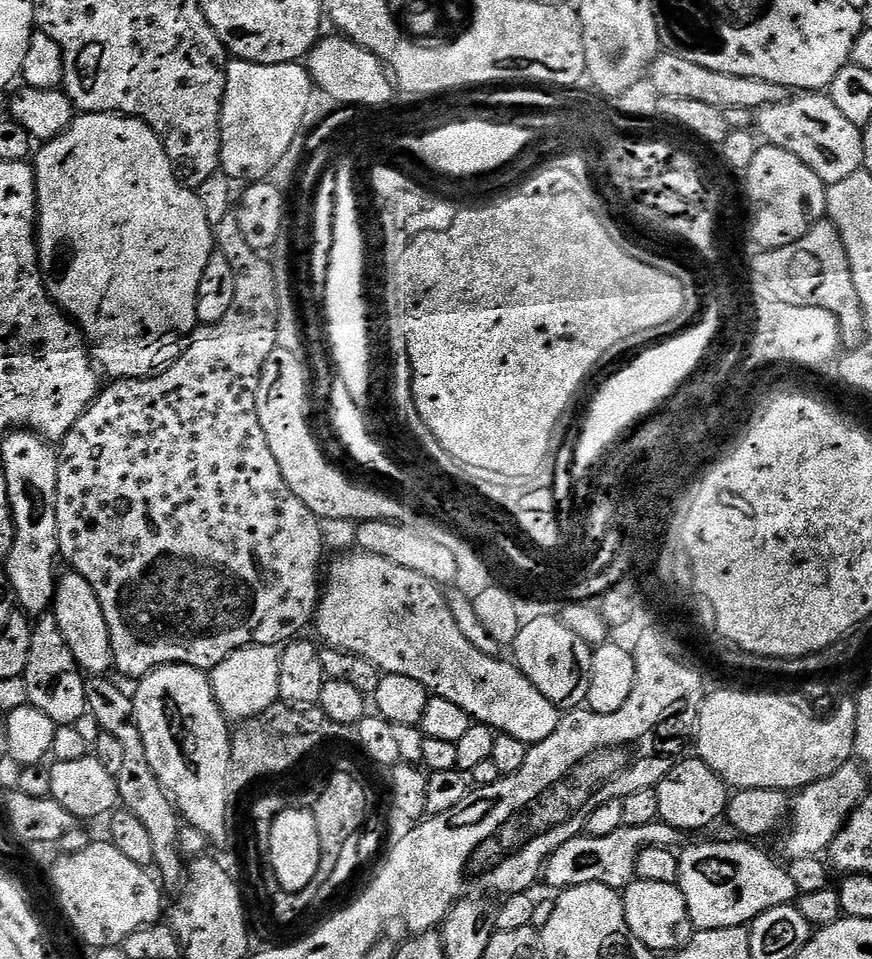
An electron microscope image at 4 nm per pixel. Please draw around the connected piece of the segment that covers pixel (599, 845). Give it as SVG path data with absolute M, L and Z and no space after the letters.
M623 827L606 838L594 838L587 834L572 840L549 859L546 877L552 888L567 890L583 884L601 884L607 888L623 890L637 879L636 859L642 851L641 833L634 828Z

